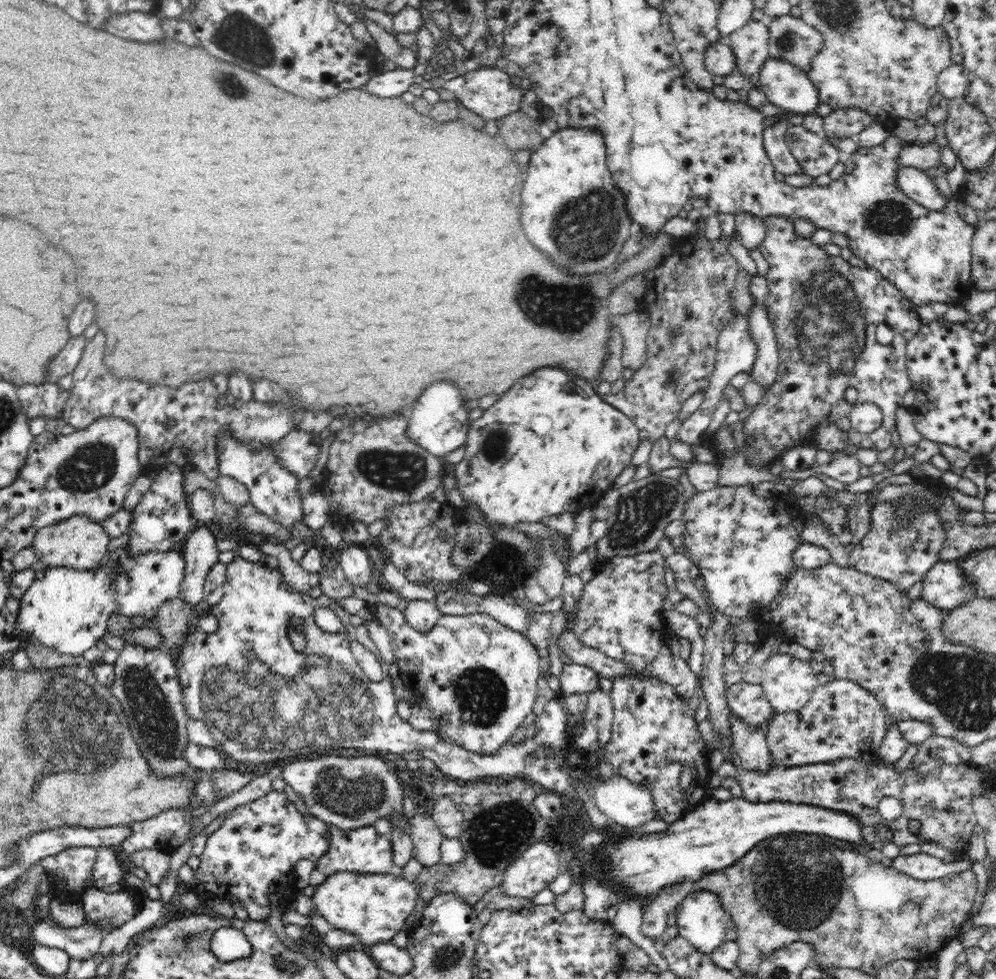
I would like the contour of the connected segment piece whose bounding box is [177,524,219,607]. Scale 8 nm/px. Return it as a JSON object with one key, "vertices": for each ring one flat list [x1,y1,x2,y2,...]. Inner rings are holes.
{"vertices":[[207,527,196,528,184,542,184,578,177,599,192,607,204,601,206,577,212,565,218,563,217,540]]}

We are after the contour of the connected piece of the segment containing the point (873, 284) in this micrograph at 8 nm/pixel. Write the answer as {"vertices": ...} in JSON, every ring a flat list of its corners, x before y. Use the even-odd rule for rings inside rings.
{"vertices":[[770,215,764,219,768,230,765,241,758,249,770,265,770,272,765,277,770,290,765,306,779,348,778,378,769,391,763,393,761,401,750,412,746,424,738,423,727,427,721,425,711,438,706,436,705,440,726,454,742,450,747,461,754,463,758,469,764,469,768,464,779,460,781,452,786,448,808,443,820,420,829,416,831,422,846,432,852,445,878,451,888,448,895,428,894,412,902,404,906,392,911,391,906,351,910,337,922,325,916,305,899,288,884,279,880,272,851,266,844,258,829,256,823,247,796,235,794,223,788,217],[879,324,886,324,893,331,893,339,888,345,882,345,876,339,874,333],[850,386,858,391,857,403,874,403,883,411,884,424,878,426,874,432,860,432,851,426,849,414,855,404,848,403,844,397,844,391],[746,436,752,436,753,446,748,447,744,443]]}

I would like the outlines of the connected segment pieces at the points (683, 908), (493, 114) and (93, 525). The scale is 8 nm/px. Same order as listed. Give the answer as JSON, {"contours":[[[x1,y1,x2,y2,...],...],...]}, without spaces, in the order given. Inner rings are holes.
{"contours":[[[706,891,689,894,675,912,678,936,686,938,699,952,710,955,727,942,731,921,720,905,718,895]],[[481,66,475,71,468,71,454,78,448,76,443,87,454,92,456,98,461,100,468,110,481,116,485,122,490,120,497,122,500,118,509,116,510,112,519,110,524,92,524,89,518,86,517,82,506,72,492,66]],[[74,514,66,521,46,526,38,530,34,536,33,544,37,558,44,562,45,566,67,566,78,570,90,570,102,562,104,554,110,545,110,535,104,531,102,524,84,516]]]}

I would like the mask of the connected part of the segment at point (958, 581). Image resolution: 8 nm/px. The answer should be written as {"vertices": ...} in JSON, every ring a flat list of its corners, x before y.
{"vertices":[[959,559,938,561,922,581,921,596,938,609,952,611,977,597,977,588,963,573]]}

